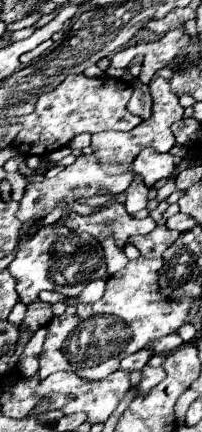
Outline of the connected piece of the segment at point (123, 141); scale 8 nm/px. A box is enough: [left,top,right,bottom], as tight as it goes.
[91,79,183,173]

